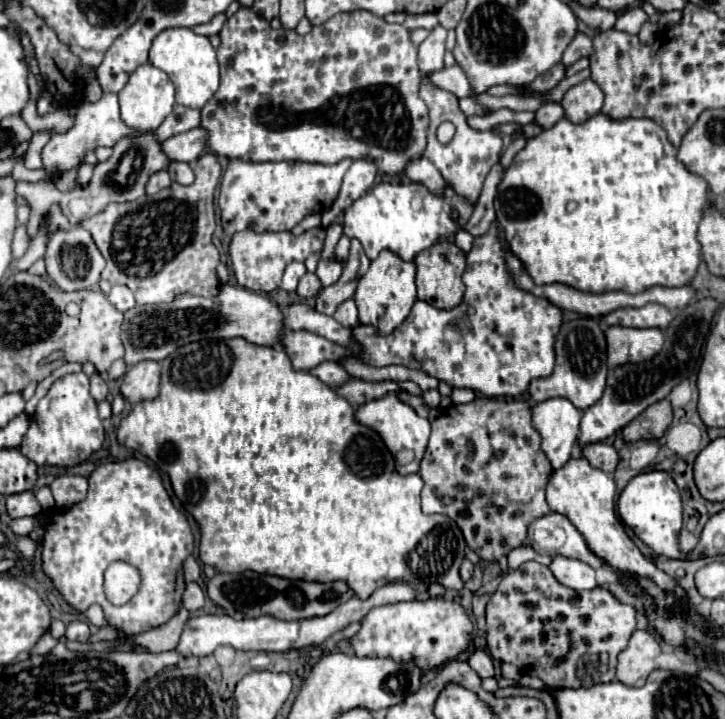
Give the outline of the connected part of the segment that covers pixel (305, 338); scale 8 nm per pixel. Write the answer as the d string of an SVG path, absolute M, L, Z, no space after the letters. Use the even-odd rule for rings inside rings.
M288 331L282 343L296 371L310 371L324 361L340 361L340 355L356 355L348 347L336 347L312 331Z

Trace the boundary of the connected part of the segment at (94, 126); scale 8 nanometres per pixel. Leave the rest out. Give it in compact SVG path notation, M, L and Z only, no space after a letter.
M104 93L102 99L96 103L86 101L80 105L80 109L74 115L74 127L72 129L68 129L66 133L56 133L50 137L50 141L42 149L42 169L48 175L62 175L62 173L82 165L88 151L94 151L98 147L114 147L122 137L138 137L138 135L144 135L144 131L132 129L120 119L116 95Z

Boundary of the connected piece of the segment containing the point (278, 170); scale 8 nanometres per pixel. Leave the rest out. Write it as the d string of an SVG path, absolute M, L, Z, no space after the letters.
M232 159L224 169L218 195L224 233L232 237L234 233L246 229L252 229L254 233L290 231L308 213L324 211L334 203L342 185L342 177L350 165L352 159L344 159L334 165L302 163L302 161L254 163Z

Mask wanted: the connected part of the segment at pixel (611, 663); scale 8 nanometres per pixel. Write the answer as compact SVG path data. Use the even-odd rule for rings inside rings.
M528 561L516 571L502 577L496 593L486 605L486 639L490 655L498 661L516 665L522 673L542 679L550 689L592 687L596 683L614 681L616 657L626 649L632 631L636 629L636 611L620 603L610 591L596 587L592 591L574 591L558 583L546 565Z

